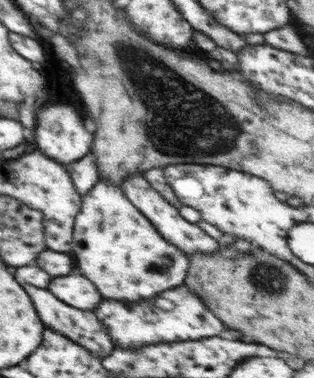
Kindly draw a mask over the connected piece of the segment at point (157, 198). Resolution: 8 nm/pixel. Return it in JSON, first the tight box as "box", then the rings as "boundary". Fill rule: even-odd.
{"box":[121,174,218,257],"boundary":[[[142,174],[128,176],[128,179],[122,181],[121,189],[126,198],[154,225],[160,236],[188,257],[199,252],[216,252],[218,250],[218,241],[202,231],[196,223],[186,221],[178,213],[178,209],[173,204],[170,204],[161,194],[158,194]]]}

